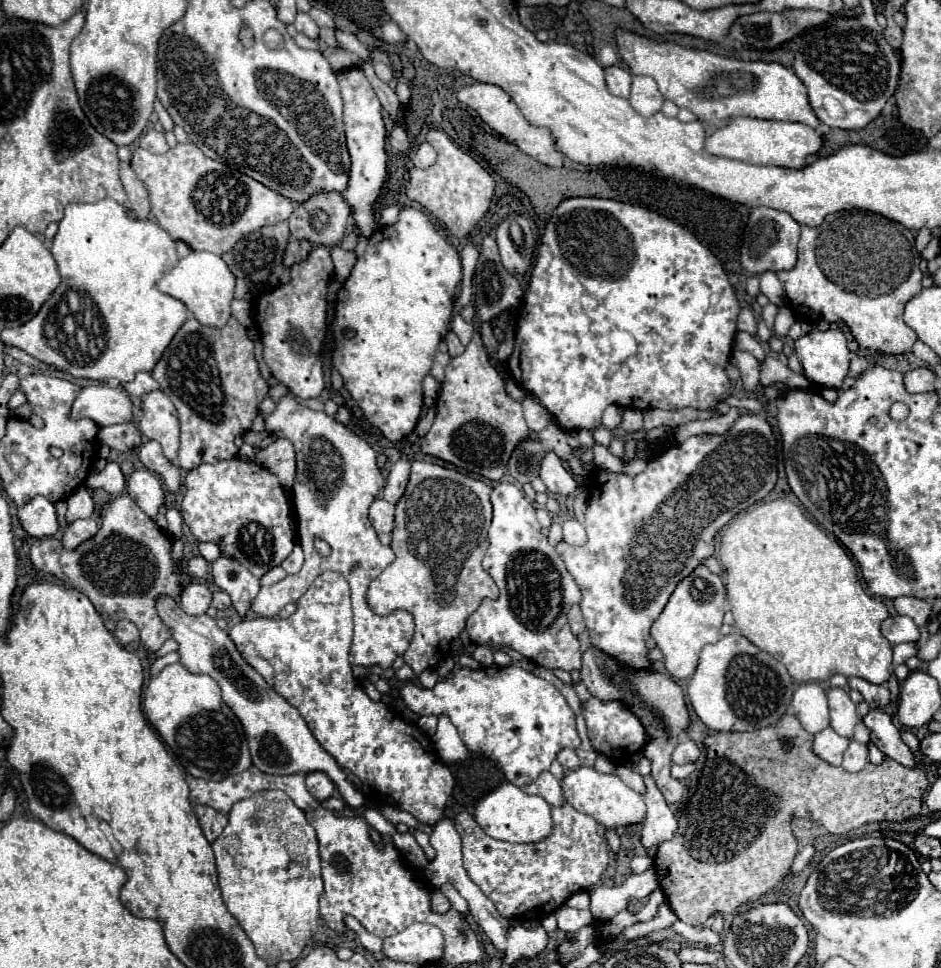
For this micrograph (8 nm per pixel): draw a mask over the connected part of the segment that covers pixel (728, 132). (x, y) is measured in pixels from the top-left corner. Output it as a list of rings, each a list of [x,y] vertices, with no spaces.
[[[732,118],[728,126],[718,128],[714,134],[706,138],[706,150],[714,156],[734,158],[748,164],[768,164],[782,168],[800,170],[806,166],[808,158],[814,156],[822,148],[822,136],[800,122],[772,122],[772,120],[756,120],[756,118]]]

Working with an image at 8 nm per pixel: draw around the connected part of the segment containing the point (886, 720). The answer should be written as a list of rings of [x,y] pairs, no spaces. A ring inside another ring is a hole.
[[[870,710],[864,716],[864,724],[870,730],[872,744],[886,754],[888,758],[896,760],[902,766],[916,766],[916,760],[908,746],[900,740],[900,730],[892,724],[890,716],[880,712],[880,710]]]

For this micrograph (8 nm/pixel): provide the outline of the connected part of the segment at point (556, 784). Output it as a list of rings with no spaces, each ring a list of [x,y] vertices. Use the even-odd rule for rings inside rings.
[[[542,772],[534,782],[524,786],[526,794],[538,794],[542,796],[550,806],[560,806],[564,802],[560,780],[554,778],[550,772]]]

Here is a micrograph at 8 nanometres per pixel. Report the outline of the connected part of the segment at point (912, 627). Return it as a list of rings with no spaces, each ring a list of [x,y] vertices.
[[[898,614],[882,622],[882,634],[892,646],[902,642],[916,642],[920,638],[918,626],[914,624],[914,620],[906,616],[898,616]]]

